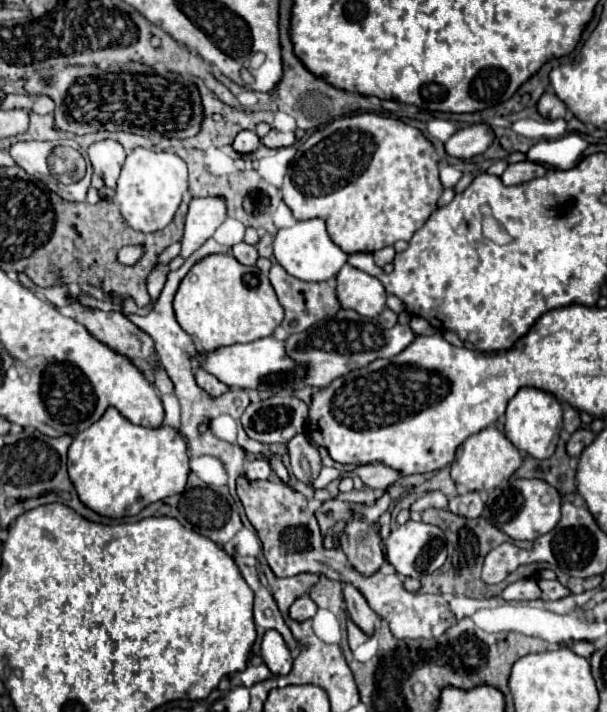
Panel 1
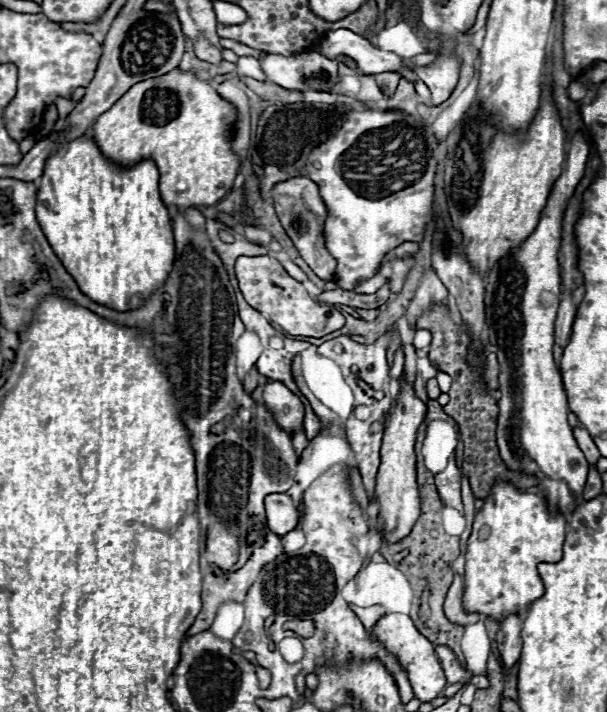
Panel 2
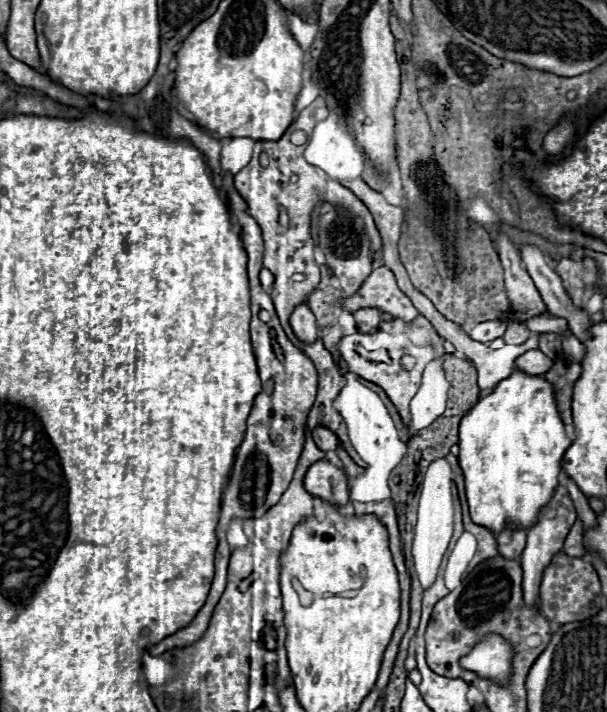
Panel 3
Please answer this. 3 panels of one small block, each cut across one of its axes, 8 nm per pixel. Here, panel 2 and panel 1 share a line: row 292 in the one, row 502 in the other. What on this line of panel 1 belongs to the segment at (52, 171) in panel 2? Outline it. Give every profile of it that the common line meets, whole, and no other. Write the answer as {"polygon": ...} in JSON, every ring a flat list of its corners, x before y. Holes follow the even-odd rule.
{"polygon":[[108,408,98,422,80,432,68,450,68,474,78,490,80,500,88,508,94,508,98,514,110,518,134,516,152,502,180,494,186,486,188,472,188,446,178,430,166,424,158,428,136,426,130,420,126,420,116,408]]}

